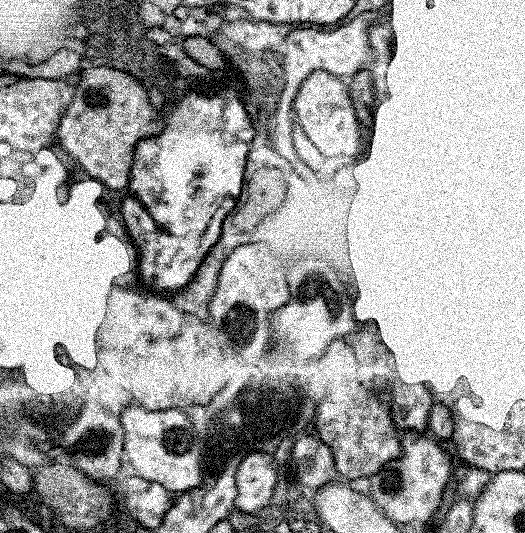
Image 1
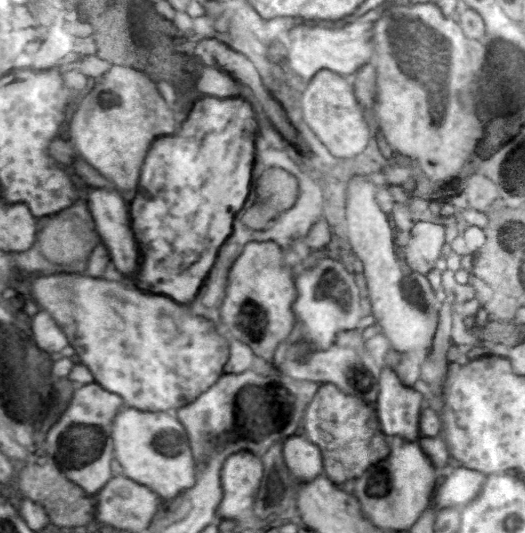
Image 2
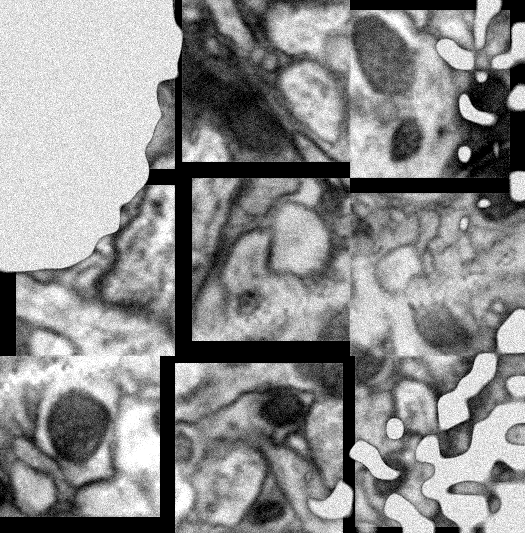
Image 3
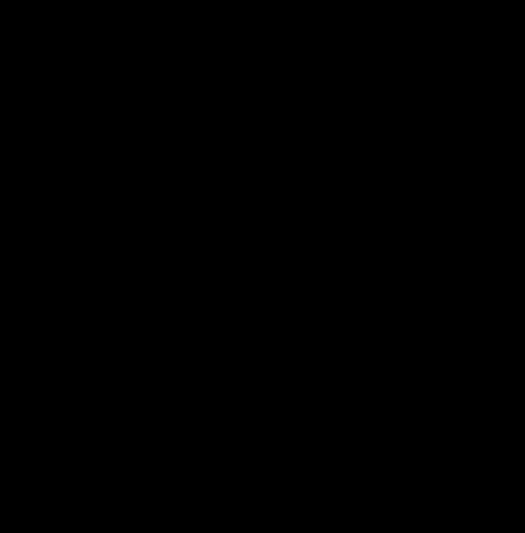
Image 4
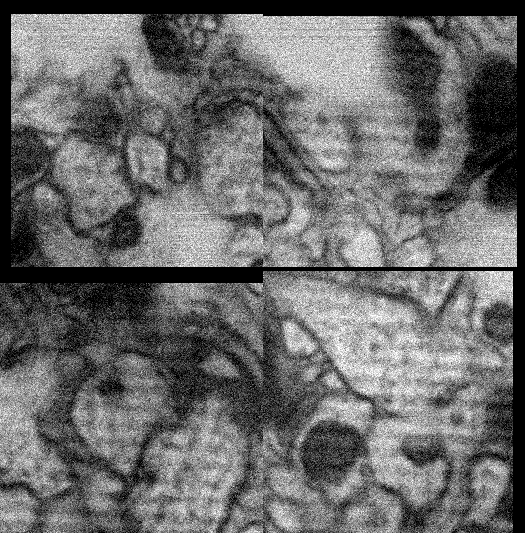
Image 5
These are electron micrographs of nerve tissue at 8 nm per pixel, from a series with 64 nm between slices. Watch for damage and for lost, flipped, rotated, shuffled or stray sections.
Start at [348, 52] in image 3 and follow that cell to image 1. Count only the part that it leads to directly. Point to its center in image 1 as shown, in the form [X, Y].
[361, 88]

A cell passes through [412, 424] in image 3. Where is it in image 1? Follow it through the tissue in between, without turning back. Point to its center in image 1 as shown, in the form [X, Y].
[411, 401]

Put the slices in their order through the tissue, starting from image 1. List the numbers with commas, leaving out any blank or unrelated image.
1, 2, 5, 3

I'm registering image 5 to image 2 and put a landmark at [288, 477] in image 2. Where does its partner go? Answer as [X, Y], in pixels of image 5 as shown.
[36, 224]

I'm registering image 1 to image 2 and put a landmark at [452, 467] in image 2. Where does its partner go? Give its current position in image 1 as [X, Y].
[463, 466]

